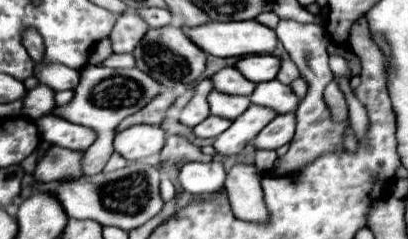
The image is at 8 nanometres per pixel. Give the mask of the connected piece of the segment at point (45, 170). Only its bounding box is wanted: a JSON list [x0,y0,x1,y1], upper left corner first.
[34,145,84,183]

